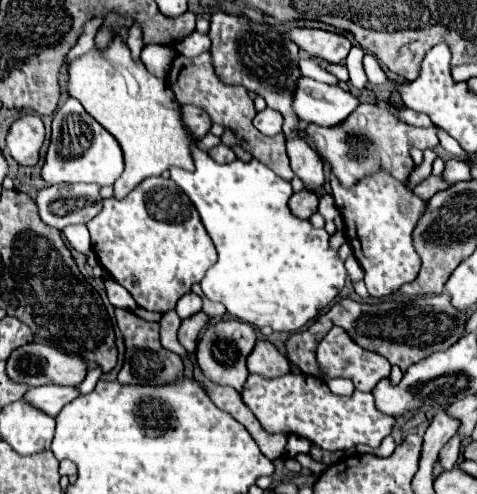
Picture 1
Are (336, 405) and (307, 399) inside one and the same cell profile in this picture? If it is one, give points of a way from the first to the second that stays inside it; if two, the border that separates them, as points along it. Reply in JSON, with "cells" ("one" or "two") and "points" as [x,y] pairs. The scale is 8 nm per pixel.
{"cells":"one","points":[[322,403]]}

